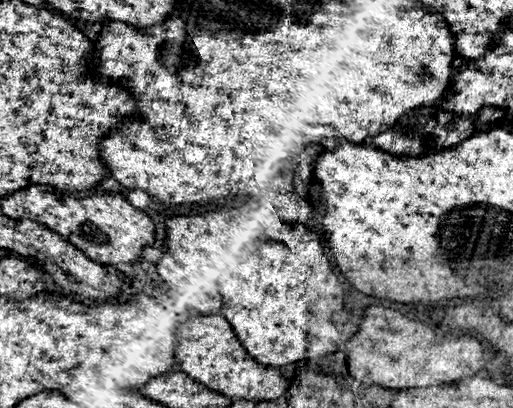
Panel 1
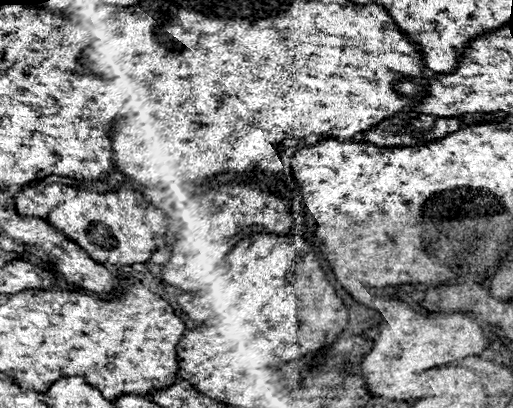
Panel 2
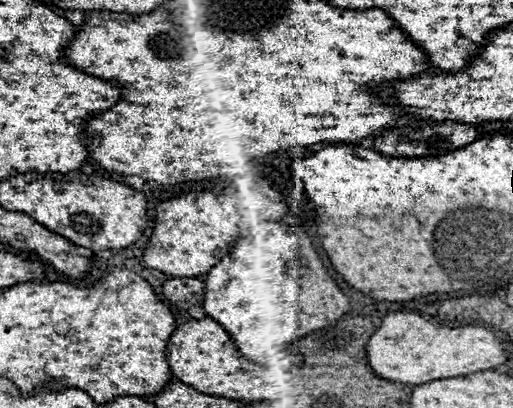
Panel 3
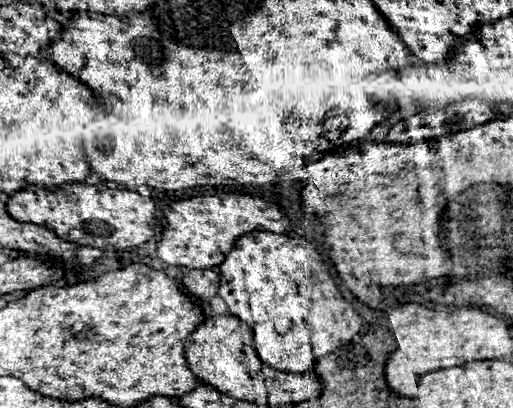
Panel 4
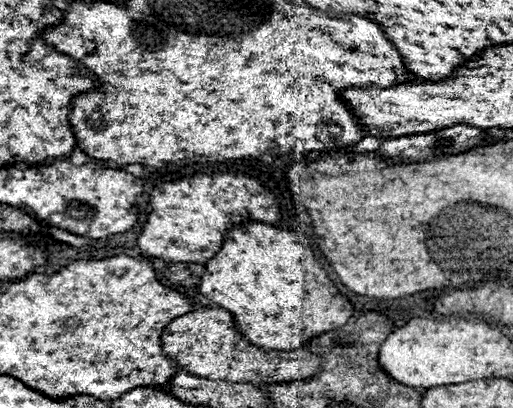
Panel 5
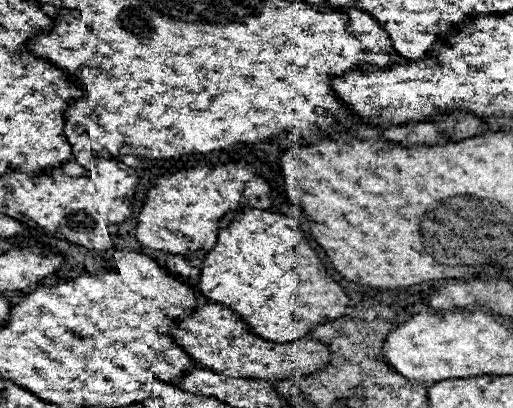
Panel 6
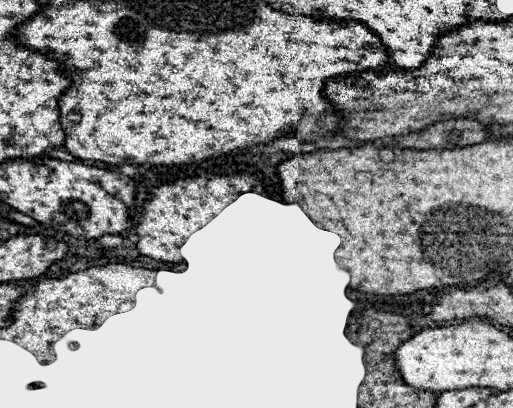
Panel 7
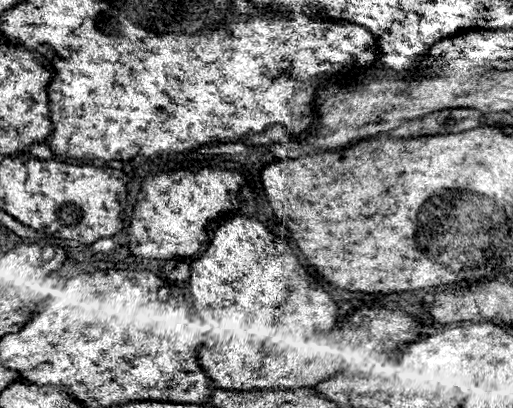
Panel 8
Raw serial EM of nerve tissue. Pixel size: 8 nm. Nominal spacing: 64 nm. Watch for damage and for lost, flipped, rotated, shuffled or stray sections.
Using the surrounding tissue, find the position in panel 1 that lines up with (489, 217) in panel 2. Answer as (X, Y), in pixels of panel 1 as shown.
(504, 227)

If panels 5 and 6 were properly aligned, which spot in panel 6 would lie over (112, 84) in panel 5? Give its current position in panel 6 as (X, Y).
(107, 73)

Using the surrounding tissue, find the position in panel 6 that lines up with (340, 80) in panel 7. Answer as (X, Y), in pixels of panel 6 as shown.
(338, 69)

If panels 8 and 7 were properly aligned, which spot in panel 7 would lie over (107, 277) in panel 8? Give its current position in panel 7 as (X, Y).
(115, 273)

